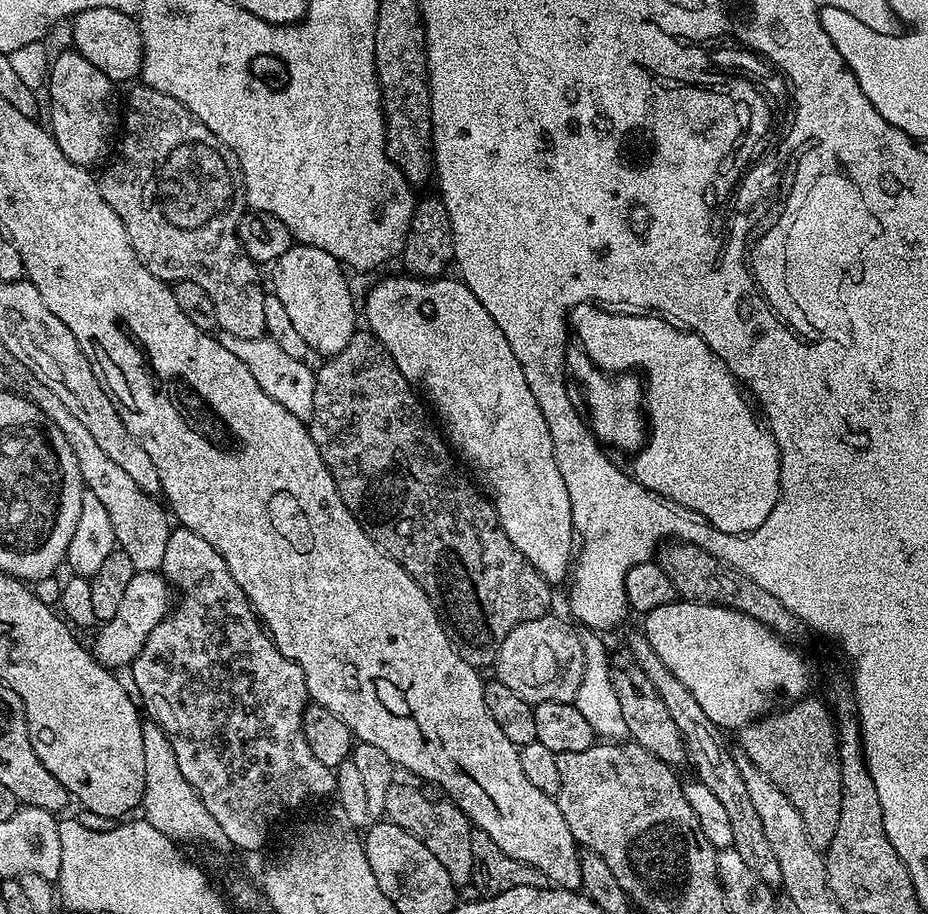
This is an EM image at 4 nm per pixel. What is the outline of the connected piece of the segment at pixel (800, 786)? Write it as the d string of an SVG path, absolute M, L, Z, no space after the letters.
M812 699L794 700L779 710L769 712L767 716L761 716L756 723L739 729L739 751L750 758L750 762L754 762L754 766L758 766L758 770L762 770L762 774L766 774L766 778L770 778L770 782L774 782L774 786L778 786L778 790L790 798L790 802L794 802L794 810L802 814L810 842L816 848L824 850L834 838L834 830L838 830L842 806L840 762L836 758L836 726L829 705L825 701L823 704L820 700Z

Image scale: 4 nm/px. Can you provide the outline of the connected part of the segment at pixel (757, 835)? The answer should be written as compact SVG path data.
M636 630L628 636L628 648L632 661L654 682L654 690L662 694L662 702L666 706L666 711L670 713L670 718L678 726L678 730L684 739L684 748L688 752L687 761L692 764L695 779L705 784L712 793L722 802L722 807L726 810L726 815L730 817L730 830L734 834L733 850L742 854L746 861L746 866L762 878L772 889L779 889L782 885L782 869L778 866L778 858L774 858L774 850L766 838L766 830L762 830L762 818L758 818L758 810L754 810L754 802L750 802L750 790L746 790L746 782L742 780L742 774L738 772L736 756L728 753L728 748L724 745L725 733L717 728L710 718L702 711L702 706L698 706L698 701L670 670L662 663L662 658L654 654L650 642L644 637L643 631Z

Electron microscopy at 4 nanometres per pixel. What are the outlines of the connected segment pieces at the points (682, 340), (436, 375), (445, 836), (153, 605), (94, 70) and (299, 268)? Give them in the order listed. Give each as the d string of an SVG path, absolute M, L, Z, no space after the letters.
M644 319L644 352L591 352L590 358L606 368L631 367L632 364L648 368L657 426L651 447L636 465L645 484L659 492L668 492L668 496L680 500L680 504L700 508L704 516L712 516L720 527L742 524L745 528L756 528L756 524L768 516L768 508L776 497L776 451L737 396L724 368L716 362L716 357L709 355L700 340L670 321Z
M411 274L403 275L378 281L369 290L364 304L362 300L362 316L368 319L367 331L386 346L390 358L394 358L409 384L428 395L429 402L436 407L444 423L442 432L447 443L465 465L468 463L472 467L471 475L490 497L506 538L514 542L516 549L534 566L534 570L538 570L538 574L542 574L547 584L559 586L563 580L565 583L574 560L570 490L566 490L566 482L562 482L550 426L546 426L546 418L542 418L542 410L538 402L534 402L534 394L530 394L524 368L518 358L514 358L506 334L498 330L498 322L486 314L486 306L474 298L463 280L421 280Z
M392 783L386 791L386 804L384 816L392 823L402 826L414 838L418 838L446 866L446 874L456 885L461 886L469 883L472 878L472 863L470 862L470 834L473 825L470 823L467 814L456 807L451 800L441 798L441 800L431 800L428 796L423 796L423 791L414 786L398 786Z
M136 572L126 585L122 602L118 605L118 614L99 625L100 633L96 636L96 648L94 647L96 659L109 670L131 665L138 658L142 646L146 646L150 630L154 630L154 626L164 620L173 604L173 589L160 572Z
M68 50L61 54L57 60L51 61L48 75L46 77L46 89L48 88L48 104L46 100L46 108L52 111L52 124L50 123L50 131L52 136L58 142L58 146L62 150L62 154L66 154L66 158L70 158L70 162L80 164L86 169L91 169L92 164L96 164L99 160L107 161L109 159L108 151L113 151L114 140L112 144L112 135L118 132L118 112L116 116L116 92L114 82L110 78L106 78L106 74L102 74L102 70L98 70L98 66L94 66L94 62L90 62L86 58L82 58L82 54L78 54L74 50Z
M293 243L282 258L274 261L271 291L286 306L286 314L290 314L290 322L294 322L294 330L306 338L309 349L313 353L321 352L321 357L336 356L350 342L350 338L358 331L358 304L352 301L352 292L348 289L348 280L344 277L345 269L339 260L335 260L326 250L317 248L314 244Z

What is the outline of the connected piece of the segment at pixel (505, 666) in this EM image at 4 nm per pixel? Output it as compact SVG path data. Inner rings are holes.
M549 614L542 618L534 618L530 622L522 622L518 626L514 626L514 630L510 630L510 634L506 634L506 642L502 642L502 646L498 650L494 665L495 679L510 686L510 690L514 690L514 694L518 694L518 698L522 698L527 704L533 706L542 702L571 704L578 694L578 686L582 686L584 642L581 633L579 631L576 633L571 628L573 625L567 619L565 620L559 620L555 614Z

